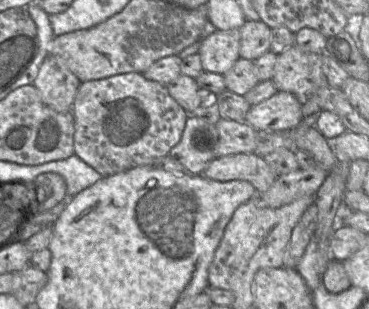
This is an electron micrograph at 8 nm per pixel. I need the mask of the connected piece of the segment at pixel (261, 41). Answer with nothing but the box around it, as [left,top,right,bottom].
[240,20,271,61]

